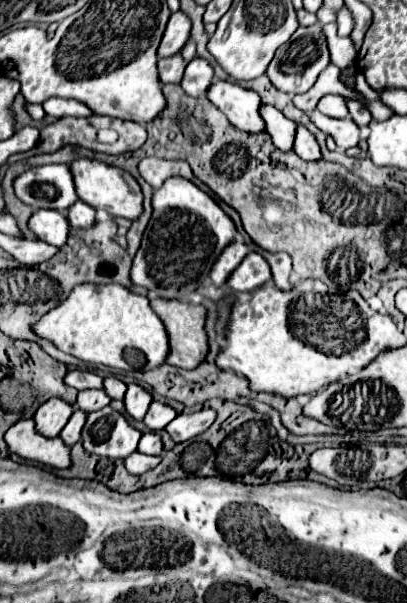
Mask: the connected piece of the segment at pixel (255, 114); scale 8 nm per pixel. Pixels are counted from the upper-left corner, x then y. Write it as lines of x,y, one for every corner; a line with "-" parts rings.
215,82
207,98
235,124
239,130
259,134
265,132
265,122
261,120
261,96
255,90
247,90
235,82

